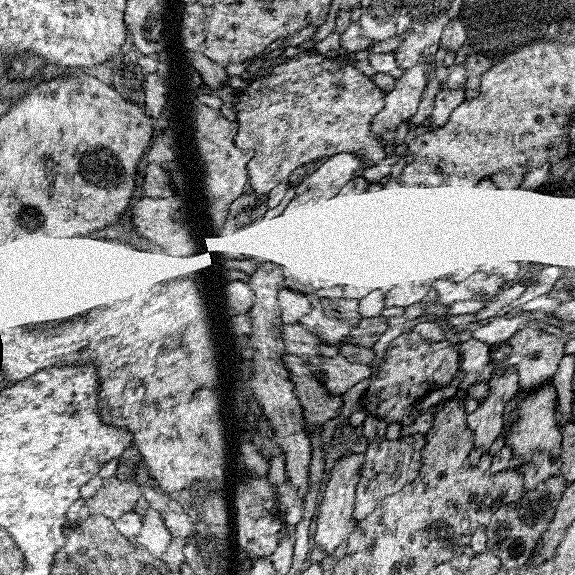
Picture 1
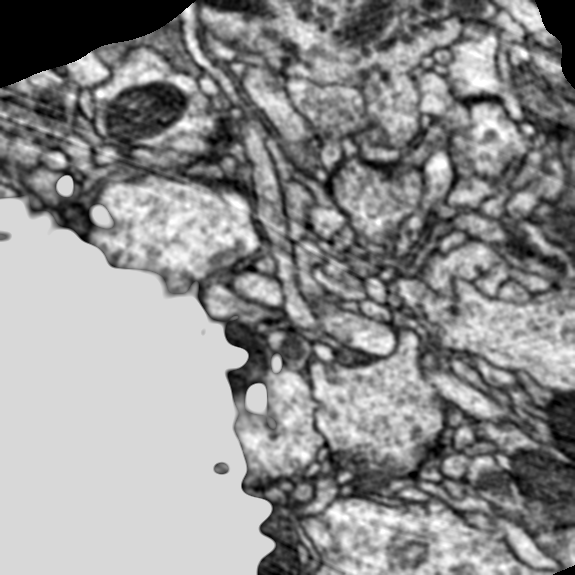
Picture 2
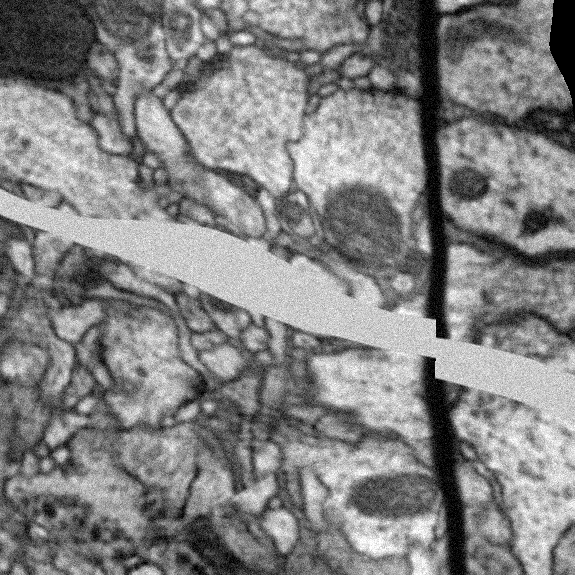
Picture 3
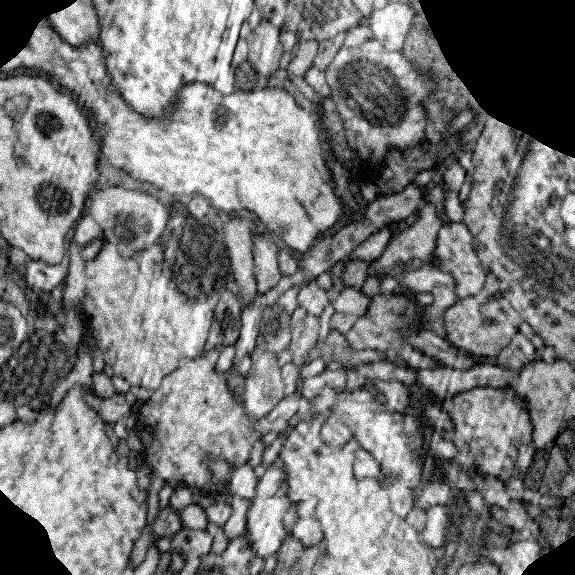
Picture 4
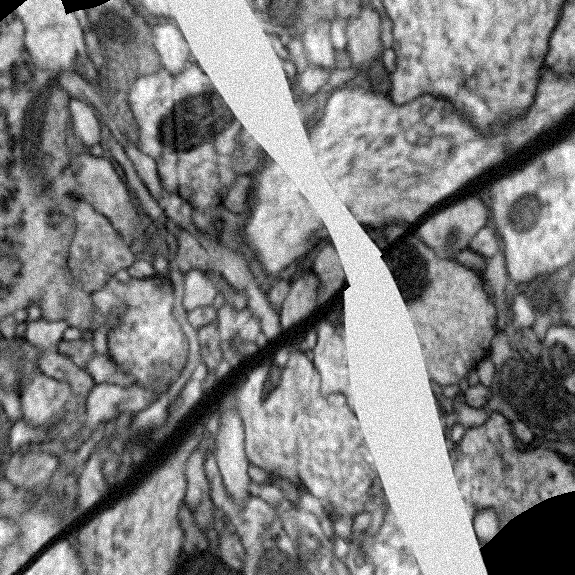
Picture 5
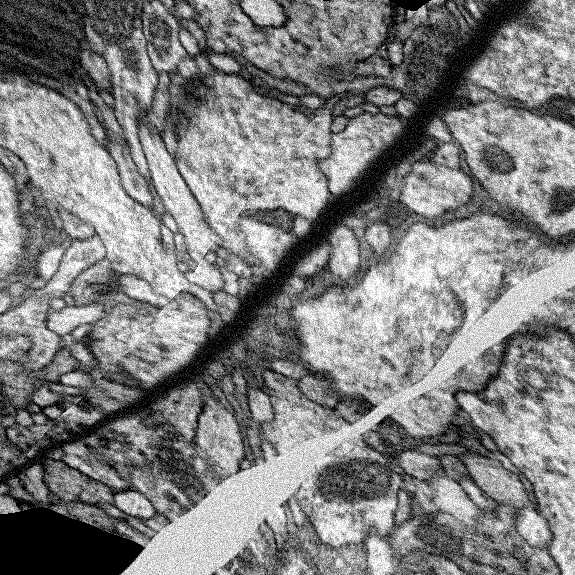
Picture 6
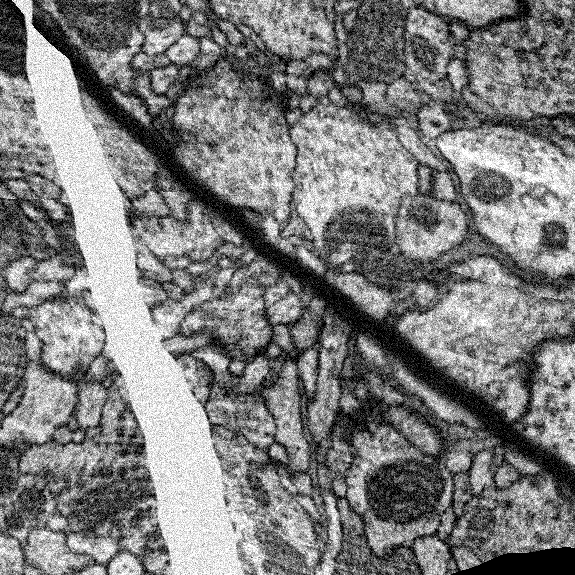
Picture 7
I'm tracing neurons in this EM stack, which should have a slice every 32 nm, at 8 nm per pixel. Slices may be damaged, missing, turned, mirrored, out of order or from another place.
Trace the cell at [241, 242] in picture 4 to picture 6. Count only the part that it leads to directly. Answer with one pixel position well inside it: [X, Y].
[345, 256]

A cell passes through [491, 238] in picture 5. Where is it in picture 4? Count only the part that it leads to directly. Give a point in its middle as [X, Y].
[88, 229]

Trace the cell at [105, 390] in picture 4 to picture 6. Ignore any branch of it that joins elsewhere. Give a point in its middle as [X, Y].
[384, 96]

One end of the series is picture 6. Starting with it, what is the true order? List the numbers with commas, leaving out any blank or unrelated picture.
6, 3, 5, 1, 2, 7, 4

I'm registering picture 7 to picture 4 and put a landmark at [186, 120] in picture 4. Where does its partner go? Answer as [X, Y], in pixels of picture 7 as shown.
[501, 374]

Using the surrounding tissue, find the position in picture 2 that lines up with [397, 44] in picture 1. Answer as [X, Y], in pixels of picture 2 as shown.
[485, 443]

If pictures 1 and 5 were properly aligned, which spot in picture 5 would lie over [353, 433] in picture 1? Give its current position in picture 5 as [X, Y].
[152, 254]

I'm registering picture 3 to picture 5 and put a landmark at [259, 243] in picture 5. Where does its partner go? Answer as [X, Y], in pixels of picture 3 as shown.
[317, 384]

